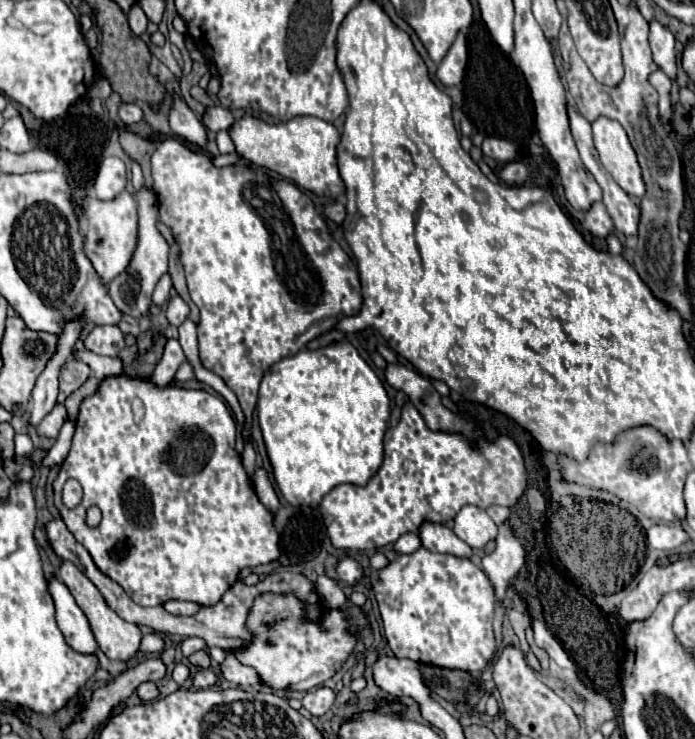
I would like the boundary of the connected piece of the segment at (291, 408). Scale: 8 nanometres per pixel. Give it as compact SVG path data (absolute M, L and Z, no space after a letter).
M339 342L275 362L259 386L257 418L285 502L295 508L317 506L335 486L365 486L379 470L389 396L355 346Z

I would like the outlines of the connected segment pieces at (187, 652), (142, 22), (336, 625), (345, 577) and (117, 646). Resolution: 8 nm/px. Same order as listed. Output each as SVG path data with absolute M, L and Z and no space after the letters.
M185 638L183 644L181 644L181 650L183 650L183 656L187 658L187 656L191 656L197 650L207 650L207 644L201 638Z
M135 4L135 8L131 8L131 12L127 14L127 18L129 18L129 26L131 26L131 30L137 34L137 36L141 36L143 32L145 32L145 28L147 28L147 16L145 16L145 12Z
M291 594L259 596L247 620L247 626L255 634L255 640L247 648L233 652L233 656L239 662L253 666L259 672L261 682L271 688L307 692L311 688L321 686L343 666L343 662L355 648L357 638L353 638L351 632L347 630L349 628L347 616L351 618L353 624L365 626L363 614L351 602L347 602L347 612L327 610L319 622L303 620L303 606L299 604L301 602Z
M345 558L345 560L341 560L337 564L337 574L345 584L355 584L357 580L361 580L365 576L365 570L357 560Z
M65 560L57 572L59 580L63 580L67 584L67 588L73 592L77 606L83 610L83 614L87 616L91 630L95 634L95 640L99 644L99 648L111 658L111 660L129 660L135 656L135 652L139 650L139 642L141 642L141 630L137 624L129 624L123 618L119 618L107 604L105 598L101 596L101 592L95 588L95 584L69 560Z

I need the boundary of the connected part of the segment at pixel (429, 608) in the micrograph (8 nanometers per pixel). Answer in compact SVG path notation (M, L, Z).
M419 548L411 556L397 556L387 568L371 574L371 586L383 616L385 638L397 658L467 672L483 670L489 664L489 652L495 652L495 636L491 626L495 594L485 572L467 558Z

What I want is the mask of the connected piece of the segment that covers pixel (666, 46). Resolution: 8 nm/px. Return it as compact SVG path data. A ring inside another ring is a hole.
M657 20L651 22L649 44L653 50L653 62L663 70L671 80L677 76L677 56L675 56L675 36Z

